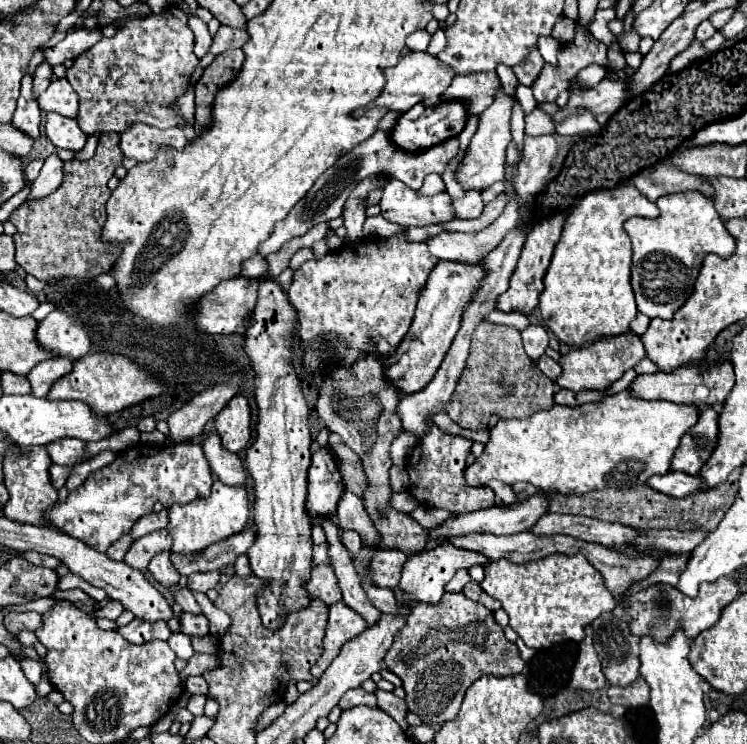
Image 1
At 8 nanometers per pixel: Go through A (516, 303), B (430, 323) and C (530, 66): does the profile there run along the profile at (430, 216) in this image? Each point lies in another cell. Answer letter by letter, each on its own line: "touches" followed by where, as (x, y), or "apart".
A: apart
B: apart
C: apart

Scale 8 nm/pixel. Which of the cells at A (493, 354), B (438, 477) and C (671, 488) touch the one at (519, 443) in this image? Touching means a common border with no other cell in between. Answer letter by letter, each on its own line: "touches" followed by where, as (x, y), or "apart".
A: touches (527, 416)
B: touches (468, 483)
C: touches (656, 474)

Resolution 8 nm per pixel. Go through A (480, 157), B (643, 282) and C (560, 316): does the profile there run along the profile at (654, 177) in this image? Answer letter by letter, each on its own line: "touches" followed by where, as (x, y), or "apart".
A: apart
B: touches (682, 191)
C: touches (641, 192)

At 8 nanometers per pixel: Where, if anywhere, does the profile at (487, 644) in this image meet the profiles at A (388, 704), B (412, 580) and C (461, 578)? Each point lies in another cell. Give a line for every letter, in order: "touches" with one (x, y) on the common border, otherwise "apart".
A: touches (406, 704)
B: touches (428, 602)
C: touches (453, 591)

